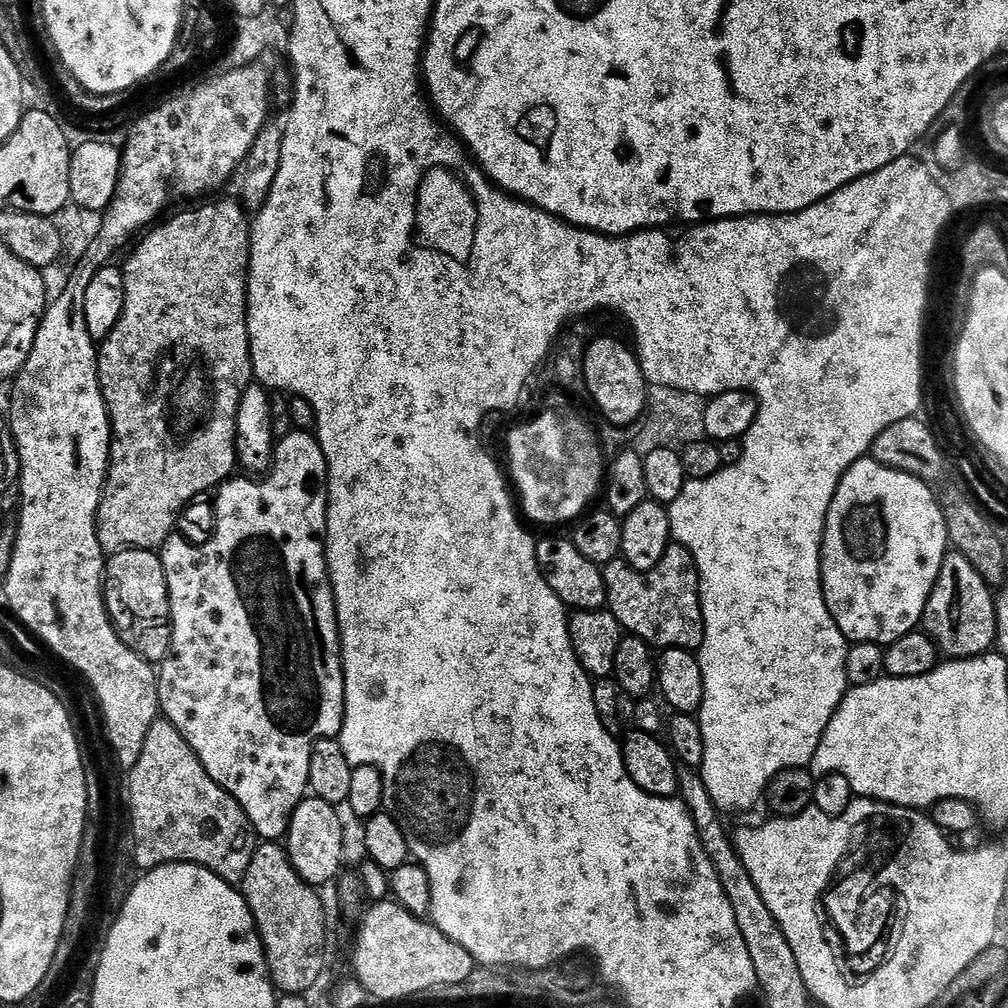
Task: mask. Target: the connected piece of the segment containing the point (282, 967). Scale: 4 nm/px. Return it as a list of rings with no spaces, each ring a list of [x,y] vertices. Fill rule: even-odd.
[[[264,842],[255,849],[250,866],[244,871],[242,891],[256,919],[256,927],[260,929],[260,939],[264,941],[272,983],[281,993],[303,994],[310,990],[322,974],[329,946],[317,889],[298,875],[287,851],[279,843]]]

